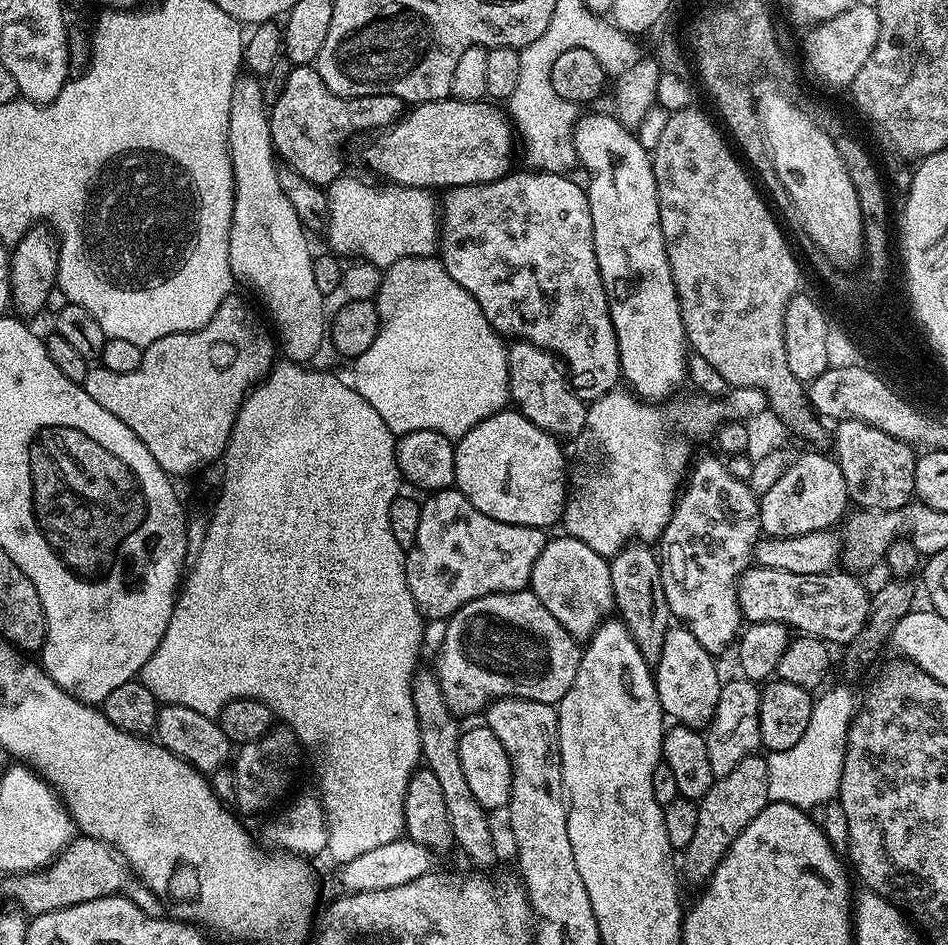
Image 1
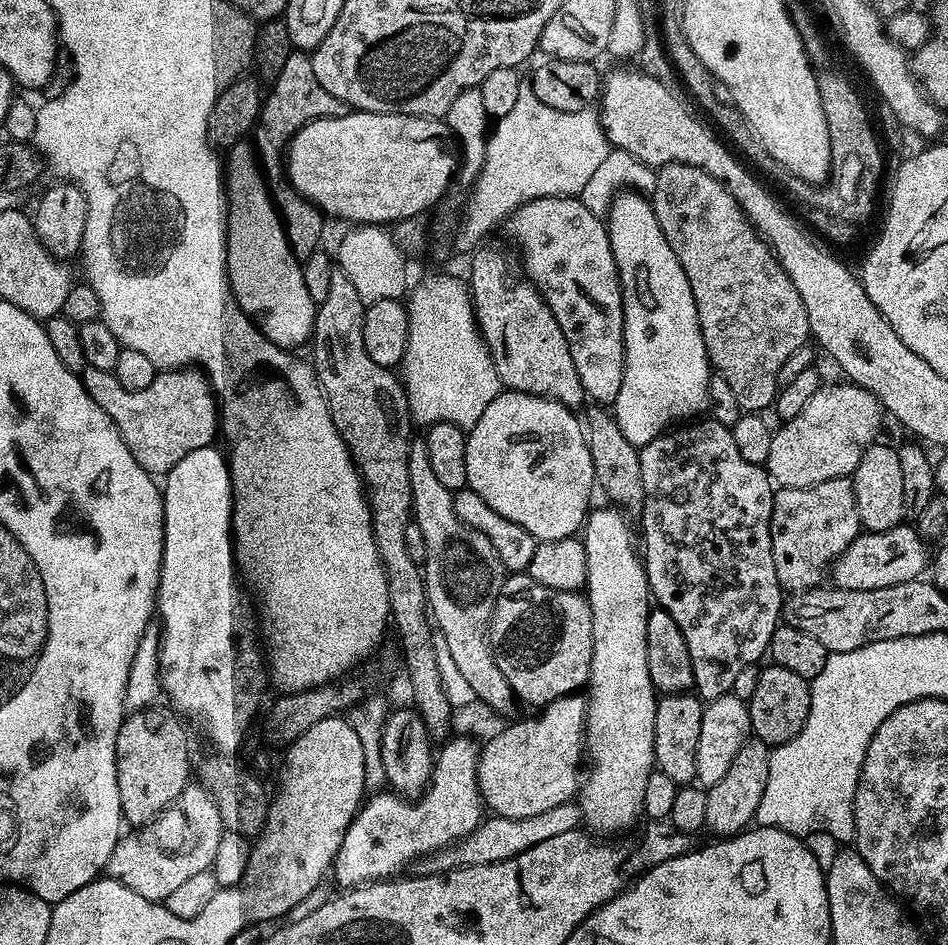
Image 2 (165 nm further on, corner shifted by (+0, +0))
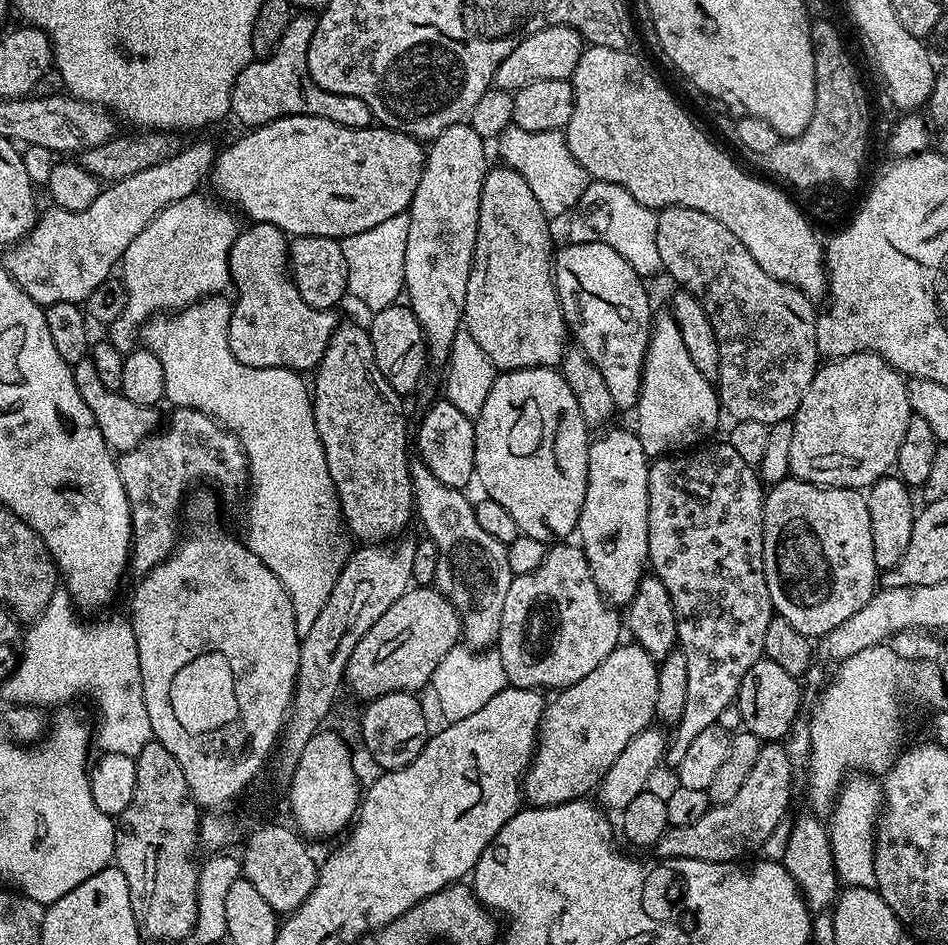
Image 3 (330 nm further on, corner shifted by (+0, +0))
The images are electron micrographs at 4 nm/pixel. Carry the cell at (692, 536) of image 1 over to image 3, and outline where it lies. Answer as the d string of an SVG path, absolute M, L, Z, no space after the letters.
M726 442L720 444L705 443L703 446L693 447L691 450L681 451L679 454L665 454L653 459L648 466L648 564L651 571L666 586L666 594L670 594L670 602L676 611L676 639L678 651L686 654L686 710L679 723L674 726L676 734L667 741L665 751L665 765L674 770L681 764L686 749L693 744L694 738L706 730L706 726L716 723L718 714L726 710L726 706L736 703L736 695L740 692L742 678L746 678L746 670L754 666L764 656L766 642L766 626L770 626L774 615L770 590L766 586L764 573L764 498L765 485L762 483L757 469L747 464L736 453L734 446Z

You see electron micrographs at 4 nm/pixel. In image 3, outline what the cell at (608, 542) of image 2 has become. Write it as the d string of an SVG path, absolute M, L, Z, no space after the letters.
M611 428L601 431L597 435L601 436L597 440L595 437L588 446L588 481L586 482L586 498L582 502L582 514L580 515L580 527L578 529L580 540L578 539L578 544L579 547L584 549L590 566L590 574L594 574L594 582L608 603L613 606L627 606L634 598L641 578L645 576L646 565L648 564L648 466L650 457L642 450L642 442L636 437L635 431L628 429L627 432L624 428Z

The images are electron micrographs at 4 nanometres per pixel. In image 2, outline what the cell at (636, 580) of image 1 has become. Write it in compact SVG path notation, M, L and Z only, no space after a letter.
M585 407L582 412L582 423L584 437L590 446L590 458L594 462L597 485L601 489L604 487L604 492L612 499L609 501L613 505L629 513L633 512L632 514L639 513L644 502L644 491L642 490L642 470L638 449L630 442L626 442L615 415L607 407Z

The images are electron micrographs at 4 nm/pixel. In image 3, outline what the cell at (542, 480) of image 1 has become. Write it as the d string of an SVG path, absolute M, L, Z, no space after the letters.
M513 368L499 373L490 386L490 395L474 418L475 479L484 487L483 495L498 502L518 522L521 533L545 542L564 542L580 527L582 502L588 481L590 429L574 402L574 393L556 368Z

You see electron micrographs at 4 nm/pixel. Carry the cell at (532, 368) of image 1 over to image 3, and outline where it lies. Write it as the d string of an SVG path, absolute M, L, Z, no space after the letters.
M507 166L489 167L478 210L476 249L472 259L470 278L466 282L463 327L486 350L486 358L497 369L556 368L564 357L570 340L567 324L560 309L554 275L554 247L550 217L538 206L534 190L518 170Z

